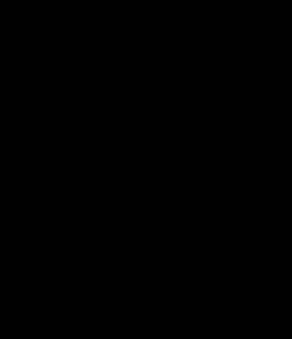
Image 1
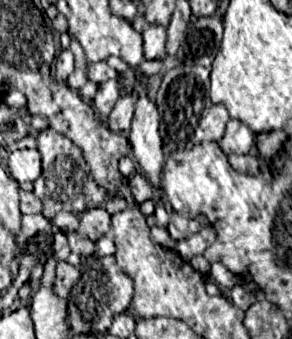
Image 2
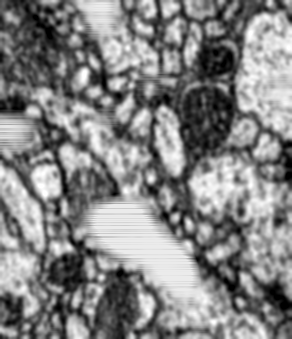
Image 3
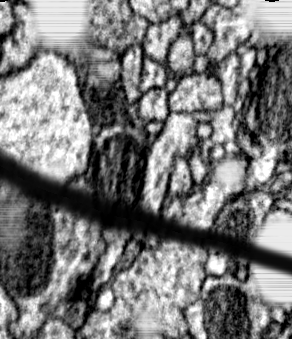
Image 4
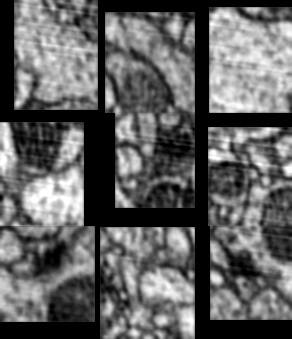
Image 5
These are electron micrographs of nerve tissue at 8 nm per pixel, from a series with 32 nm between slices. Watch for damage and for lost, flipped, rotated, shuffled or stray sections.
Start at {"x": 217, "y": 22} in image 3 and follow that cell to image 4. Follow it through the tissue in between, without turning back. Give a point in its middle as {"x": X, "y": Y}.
{"x": 111, "y": 72}

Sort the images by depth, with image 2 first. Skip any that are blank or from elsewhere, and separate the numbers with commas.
2, 3, 5, 4

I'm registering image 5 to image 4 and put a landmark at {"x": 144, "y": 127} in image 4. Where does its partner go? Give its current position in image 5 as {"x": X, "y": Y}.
{"x": 140, "y": 183}

